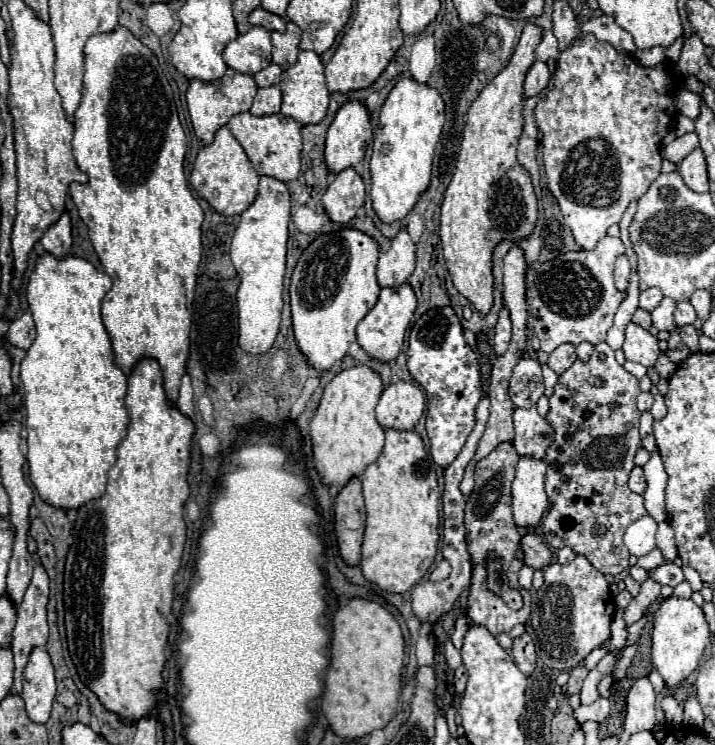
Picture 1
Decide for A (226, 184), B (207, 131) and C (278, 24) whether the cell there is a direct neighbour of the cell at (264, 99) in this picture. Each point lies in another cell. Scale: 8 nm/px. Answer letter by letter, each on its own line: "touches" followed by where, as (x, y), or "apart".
A: apart
B: touches (252, 99)
C: apart

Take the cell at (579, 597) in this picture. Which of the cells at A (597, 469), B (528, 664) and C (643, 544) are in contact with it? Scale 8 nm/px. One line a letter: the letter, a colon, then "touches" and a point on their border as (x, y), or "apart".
A: touches (591, 563)
B: touches (536, 646)
C: apart

